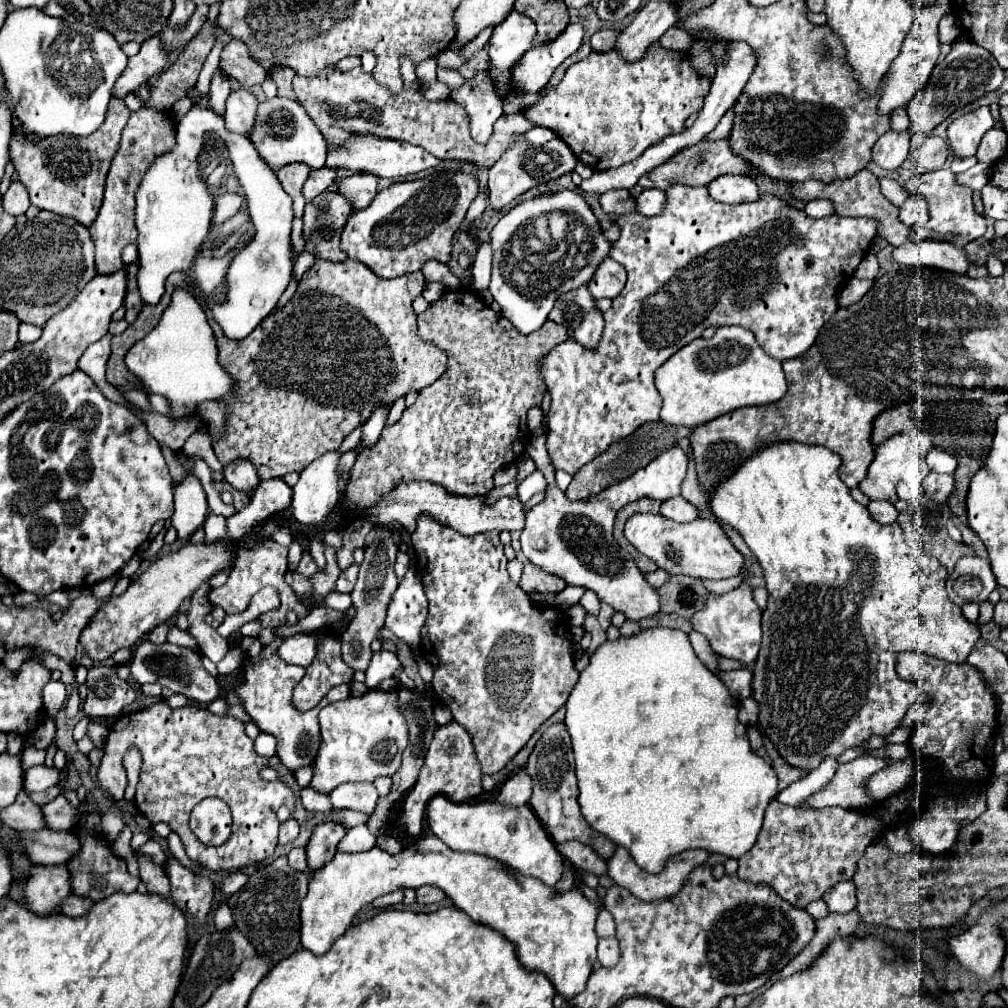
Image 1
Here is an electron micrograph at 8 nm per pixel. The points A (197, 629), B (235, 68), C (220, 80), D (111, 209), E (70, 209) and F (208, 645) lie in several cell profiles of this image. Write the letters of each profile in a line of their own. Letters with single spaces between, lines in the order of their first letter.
A F
B
C
D
E

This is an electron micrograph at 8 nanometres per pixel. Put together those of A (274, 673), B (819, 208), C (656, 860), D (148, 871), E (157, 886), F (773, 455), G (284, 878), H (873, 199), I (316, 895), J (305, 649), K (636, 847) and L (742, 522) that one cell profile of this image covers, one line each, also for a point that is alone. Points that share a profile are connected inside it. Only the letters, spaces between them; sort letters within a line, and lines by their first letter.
A
B
C K
D E
F L
G
H
I
J

